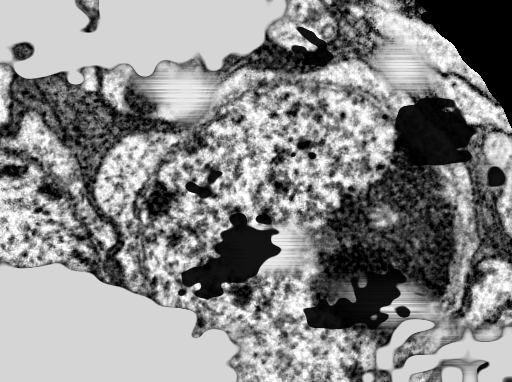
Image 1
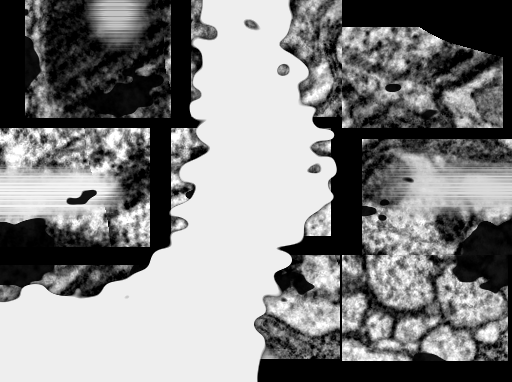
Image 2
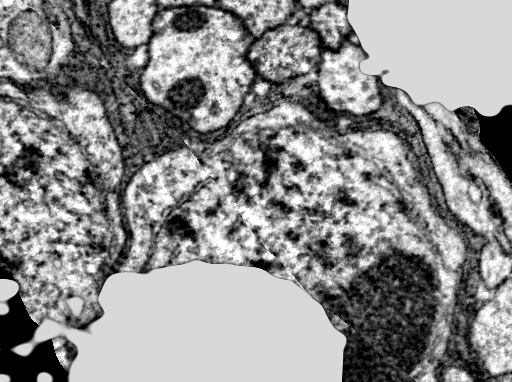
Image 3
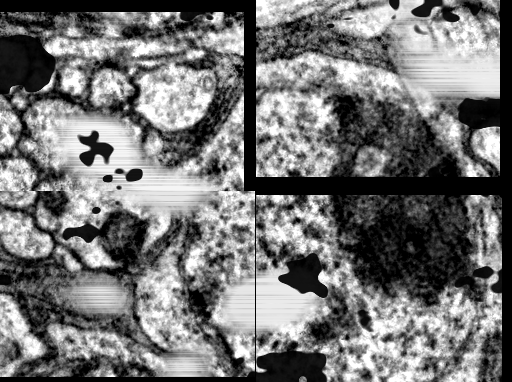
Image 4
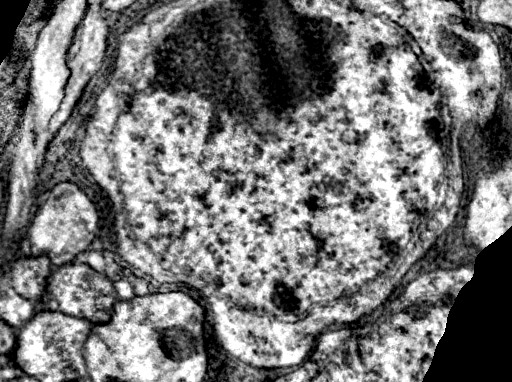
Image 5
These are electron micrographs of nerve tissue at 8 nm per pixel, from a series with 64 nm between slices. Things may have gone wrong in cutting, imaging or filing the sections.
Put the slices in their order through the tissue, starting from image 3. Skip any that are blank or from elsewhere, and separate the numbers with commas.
3, 5, 1, 4, 2

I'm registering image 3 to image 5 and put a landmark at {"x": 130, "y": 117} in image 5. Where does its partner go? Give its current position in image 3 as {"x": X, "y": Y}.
{"x": 390, "y": 199}

